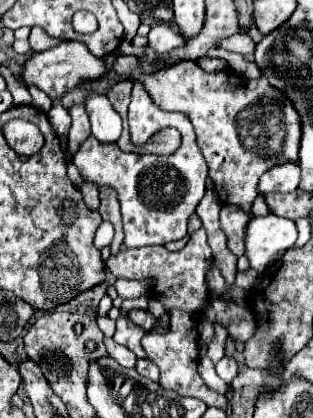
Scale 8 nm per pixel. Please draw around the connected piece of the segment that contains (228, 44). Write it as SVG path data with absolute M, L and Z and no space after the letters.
M233 34L221 42L221 48L229 52L239 52L239 54L251 54L251 50L255 48L255 42L251 40L249 34Z

